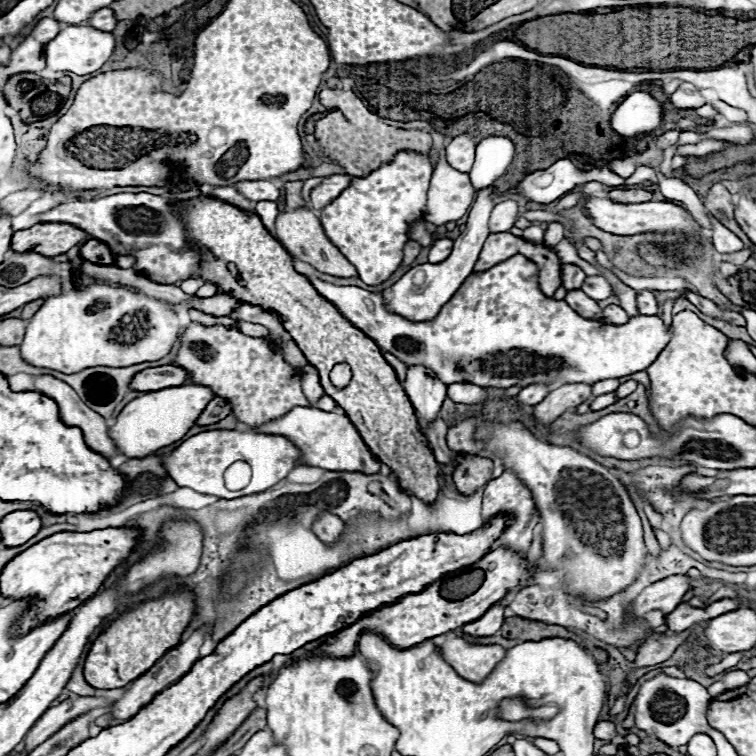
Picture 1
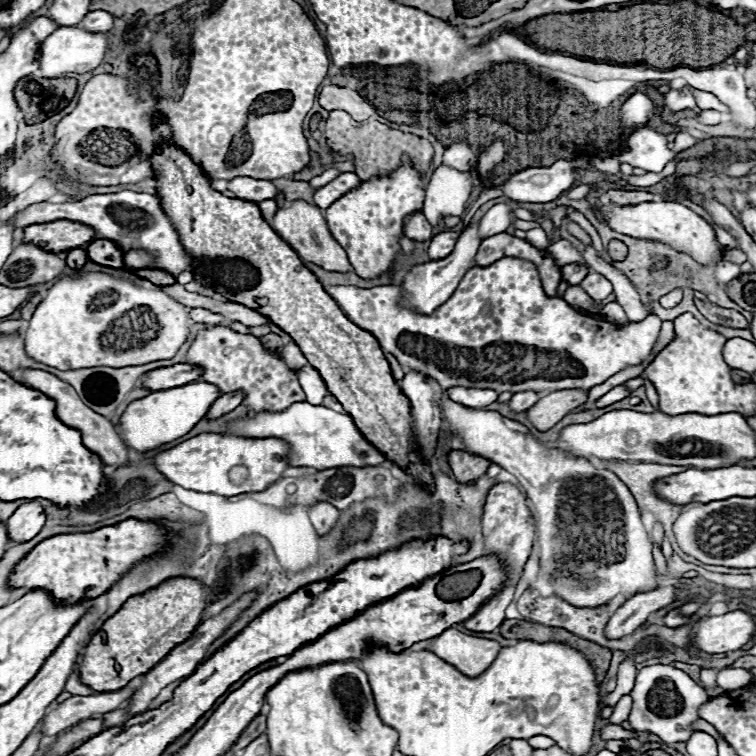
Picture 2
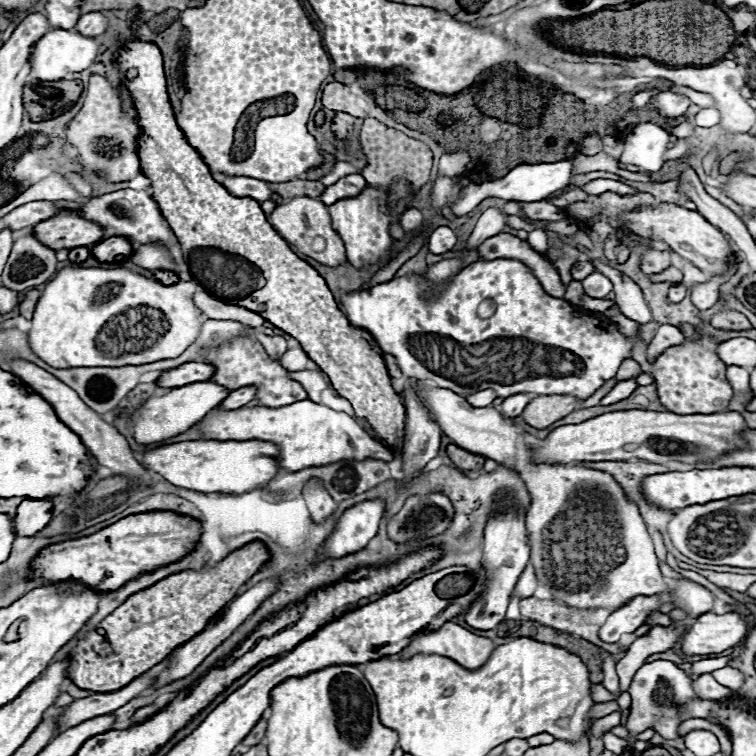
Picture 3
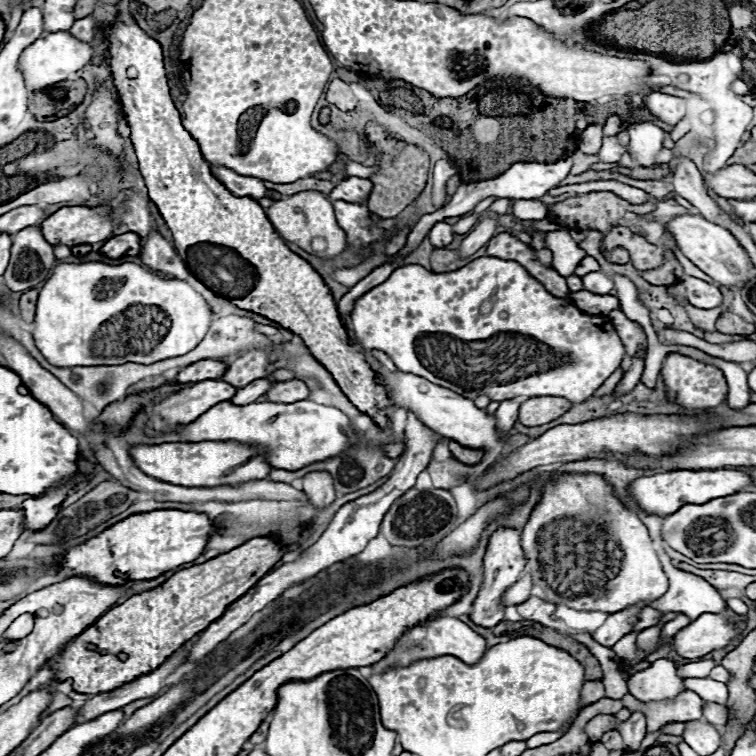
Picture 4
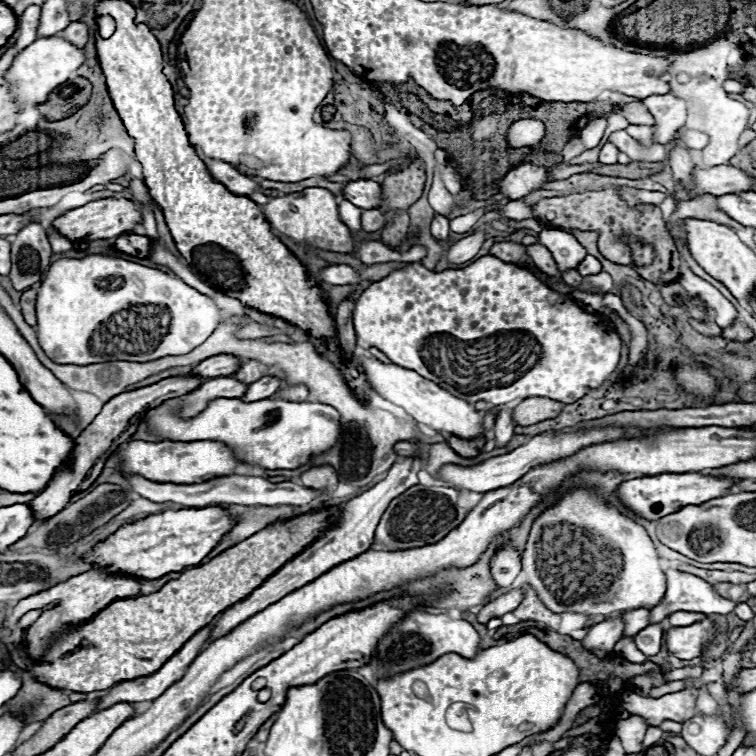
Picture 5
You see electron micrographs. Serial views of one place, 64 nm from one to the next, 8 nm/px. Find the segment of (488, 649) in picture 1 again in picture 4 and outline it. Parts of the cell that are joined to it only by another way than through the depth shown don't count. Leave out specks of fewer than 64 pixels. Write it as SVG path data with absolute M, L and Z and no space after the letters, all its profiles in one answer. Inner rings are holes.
M436 618L436 620L430 620L430 622L424 622L422 626L414 626L410 628L396 644L396 648L392 652L388 652L380 662L376 662L374 666L364 666L360 668L360 672L368 678L372 672L376 670L384 670L388 666L408 666L412 664L414 660L424 660L424 658L436 658L436 656L456 656L460 658L464 664L476 664L484 654L486 654L488 646L486 646L486 640L476 634L470 626L466 626L464 622L456 620L456 618Z

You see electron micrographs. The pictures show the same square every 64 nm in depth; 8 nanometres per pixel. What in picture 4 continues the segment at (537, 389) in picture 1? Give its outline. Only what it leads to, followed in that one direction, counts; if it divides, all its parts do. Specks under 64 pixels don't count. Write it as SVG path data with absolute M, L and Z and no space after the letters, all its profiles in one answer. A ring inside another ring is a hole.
M504 400L500 402L498 410L496 410L496 422L498 422L498 430L500 432L508 432L514 426L514 420L518 418L518 410L520 410L518 400Z

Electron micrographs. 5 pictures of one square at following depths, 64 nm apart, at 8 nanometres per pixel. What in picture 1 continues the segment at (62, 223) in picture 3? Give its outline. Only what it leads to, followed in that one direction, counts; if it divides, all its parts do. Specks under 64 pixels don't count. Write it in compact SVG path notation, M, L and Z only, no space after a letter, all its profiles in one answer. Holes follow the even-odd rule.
M44 222L36 224L26 230L18 230L12 236L10 248L14 252L38 252L44 256L56 256L64 254L72 246L78 246L86 240L86 232L72 224L60 224L60 222Z

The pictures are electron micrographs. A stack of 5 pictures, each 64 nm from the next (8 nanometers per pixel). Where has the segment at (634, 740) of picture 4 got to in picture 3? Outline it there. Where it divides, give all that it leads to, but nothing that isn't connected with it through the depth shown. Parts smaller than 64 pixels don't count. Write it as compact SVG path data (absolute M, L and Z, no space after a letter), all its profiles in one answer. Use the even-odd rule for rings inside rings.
M656 660L656 662L644 664L636 672L628 692L632 696L632 706L630 706L626 730L634 736L648 728L654 728L654 732L658 732L666 740L680 738L678 726L680 726L680 722L684 722L680 706L686 706L694 698L700 700L700 696L696 694L694 686L692 686L692 678L684 670L680 670L674 662L668 662L668 660Z

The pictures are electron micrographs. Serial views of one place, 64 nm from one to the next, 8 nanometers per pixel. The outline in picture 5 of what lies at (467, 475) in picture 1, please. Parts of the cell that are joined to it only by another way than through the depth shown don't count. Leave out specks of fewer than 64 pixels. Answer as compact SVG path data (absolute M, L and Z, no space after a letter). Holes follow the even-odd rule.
M448 436L448 444L462 458L476 458L484 448L484 438L462 440L462 438L456 438L456 436Z

